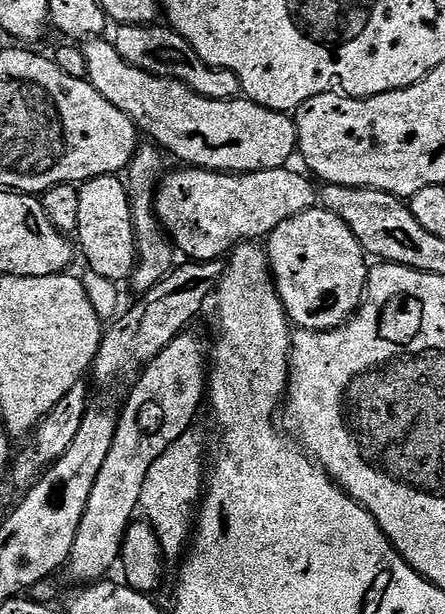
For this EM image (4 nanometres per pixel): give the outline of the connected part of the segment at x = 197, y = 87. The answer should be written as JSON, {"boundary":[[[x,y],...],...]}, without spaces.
{"boundary":[[[121,25],[116,28],[117,39],[115,46],[117,52],[133,67],[149,71],[153,75],[159,75],[162,79],[174,79],[183,85],[187,85],[195,93],[205,95],[209,99],[235,99],[241,95],[239,77],[222,67],[212,67],[207,61],[203,61],[187,45],[187,41],[178,31],[168,25]]]}

